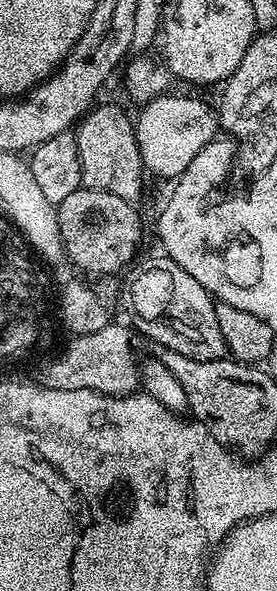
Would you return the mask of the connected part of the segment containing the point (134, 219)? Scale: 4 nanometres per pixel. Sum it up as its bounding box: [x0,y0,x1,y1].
[56,188,141,274]

